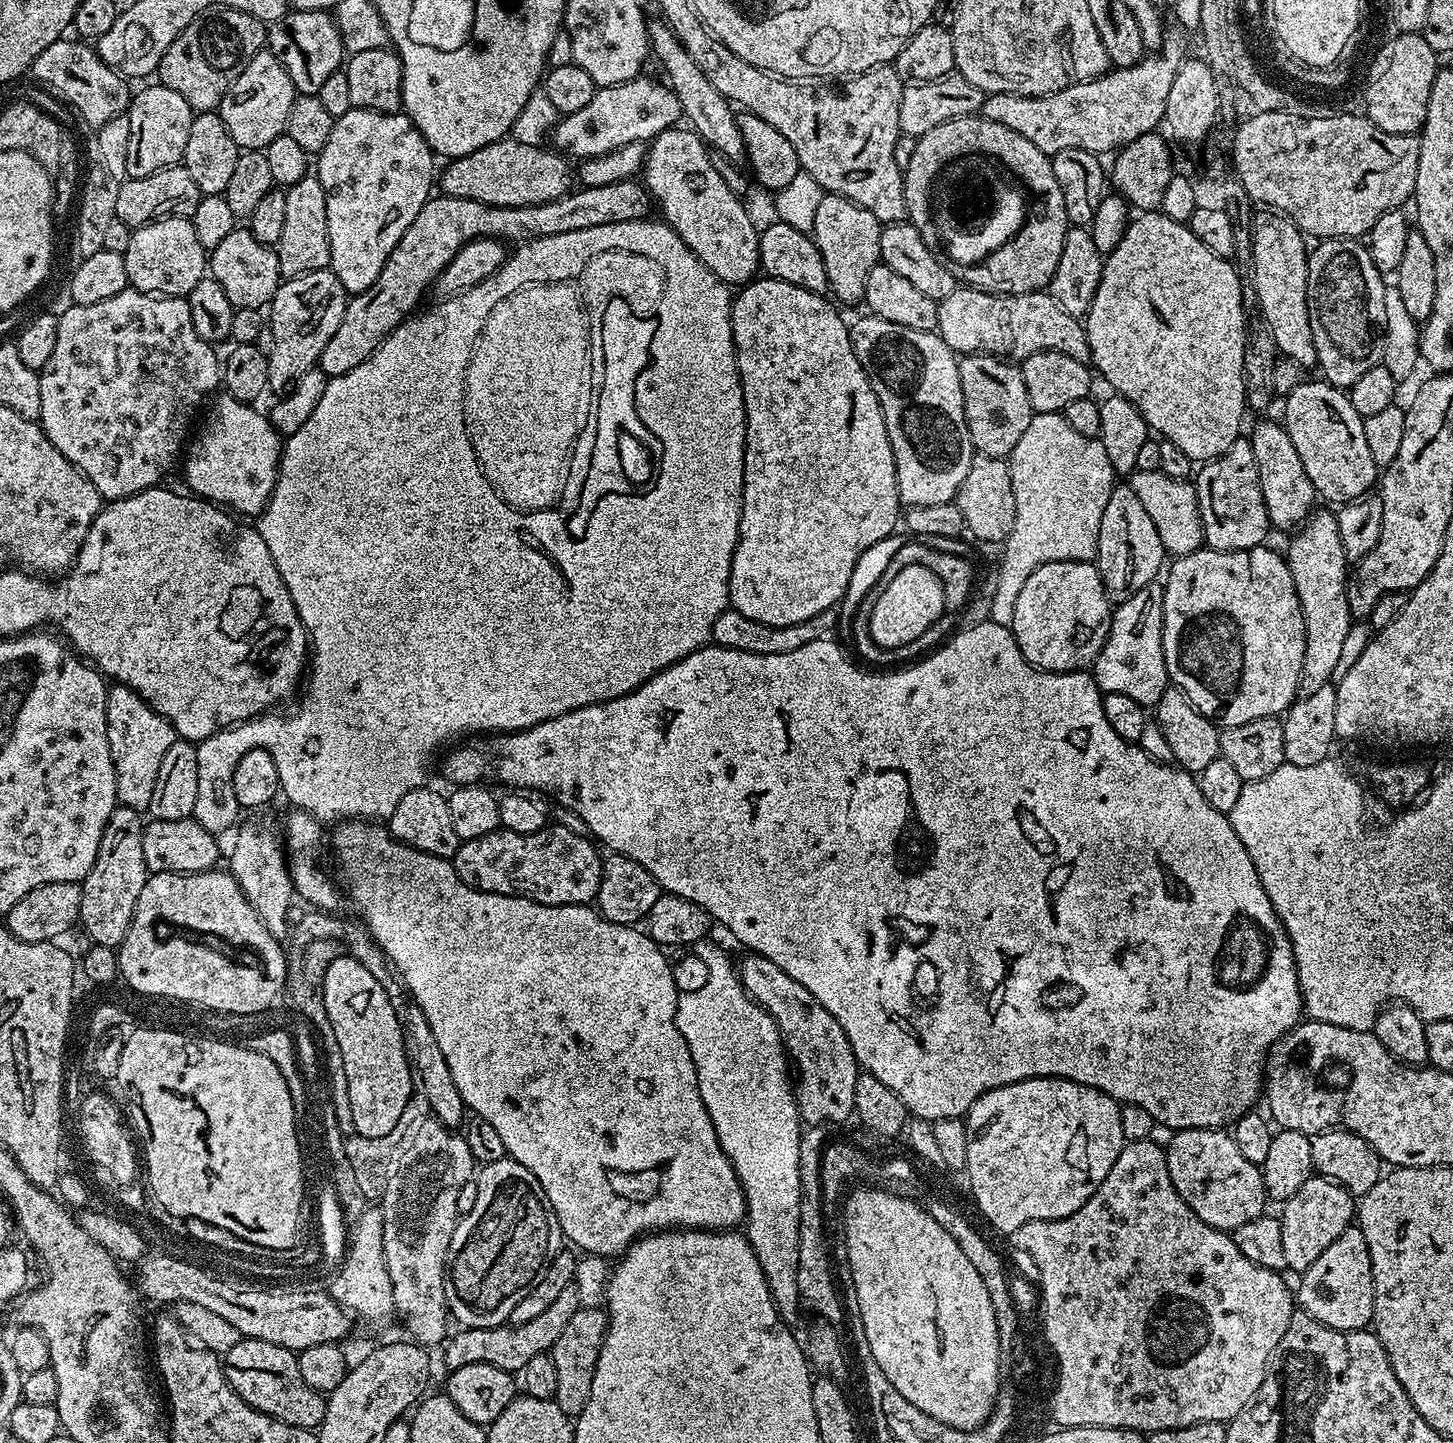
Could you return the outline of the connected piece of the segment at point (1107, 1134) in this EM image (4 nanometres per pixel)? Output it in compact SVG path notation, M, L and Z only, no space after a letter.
M1036 1076L1034 1080L1019 1080L1006 1088L991 1088L989 1092L983 1092L972 1104L970 1120L973 1125L984 1124L980 1133L973 1135L968 1141L966 1150L966 1177L972 1187L972 1196L976 1199L976 1208L997 1228L1000 1232L1011 1234L1018 1230L1018 1226L1026 1226L1031 1220L1057 1220L1074 1214L1090 1197L1098 1186L1102 1186L1102 1178L1110 1174L1110 1166L1114 1166L1114 1158L1124 1148L1126 1143L1122 1134L1122 1118L1118 1111L1118 1101L1110 1098L1106 1093L1099 1092L1097 1088L1091 1088L1085 1084L1079 1084L1073 1080L1063 1080L1057 1076Z

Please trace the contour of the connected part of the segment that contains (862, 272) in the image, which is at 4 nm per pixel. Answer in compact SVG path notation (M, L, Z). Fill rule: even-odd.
M826 194L822 198L822 203L818 206L818 211L814 217L814 226L810 233L815 240L818 250L822 254L822 262L826 266L826 278L831 295L836 295L844 304L860 304L864 299L866 290L866 278L870 278L870 270L880 263L880 229L882 225L870 210L858 206L852 200L847 200L844 196L833 196Z

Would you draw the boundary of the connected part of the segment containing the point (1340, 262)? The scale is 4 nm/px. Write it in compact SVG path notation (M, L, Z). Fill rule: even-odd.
M1324 238L1317 248L1308 253L1308 313L1310 330L1314 330L1316 362L1323 379L1335 384L1341 390L1351 388L1358 378L1368 376L1372 367L1381 363L1383 350L1380 346L1371 348L1368 343L1385 331L1386 322L1386 289L1385 277L1374 266L1367 247L1356 238Z

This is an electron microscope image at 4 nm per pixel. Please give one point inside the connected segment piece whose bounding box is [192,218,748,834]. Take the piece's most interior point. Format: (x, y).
(407, 568)

